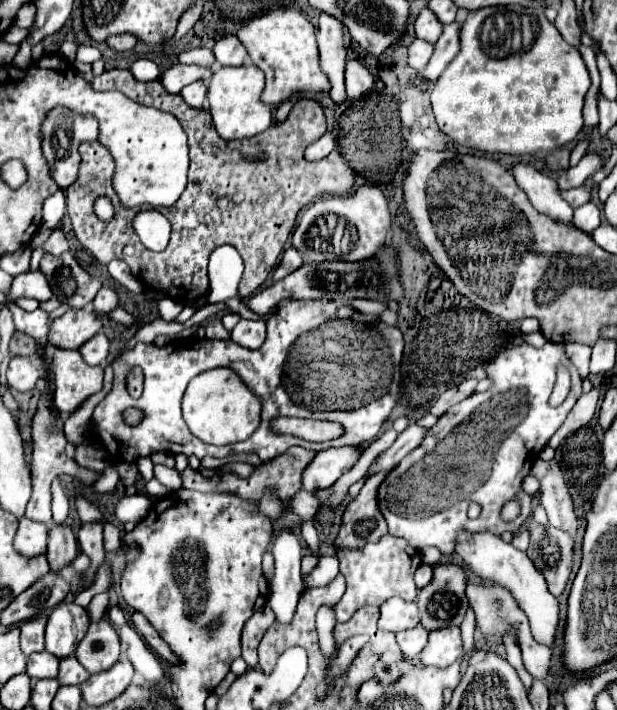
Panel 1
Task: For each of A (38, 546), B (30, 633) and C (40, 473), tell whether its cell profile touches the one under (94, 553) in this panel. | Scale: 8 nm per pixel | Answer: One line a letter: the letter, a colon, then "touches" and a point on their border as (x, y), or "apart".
A: apart
B: apart
C: apart

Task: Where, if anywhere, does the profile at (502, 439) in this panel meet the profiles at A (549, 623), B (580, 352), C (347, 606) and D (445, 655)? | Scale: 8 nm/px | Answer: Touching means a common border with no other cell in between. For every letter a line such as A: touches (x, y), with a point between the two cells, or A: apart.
A: touches (473, 533)
B: touches (572, 363)
C: touches (406, 540)
D: apart

